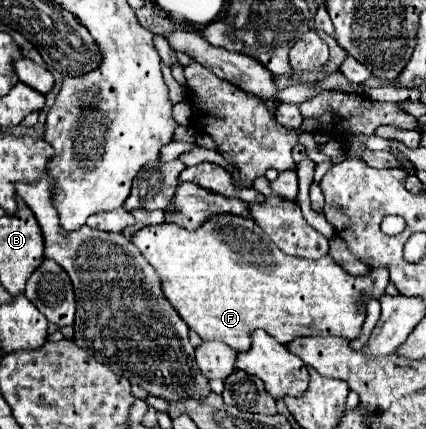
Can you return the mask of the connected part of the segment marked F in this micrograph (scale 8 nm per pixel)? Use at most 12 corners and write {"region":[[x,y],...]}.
{"region":[[234,214],[132,242],[202,340],[356,340],[388,272]]}

